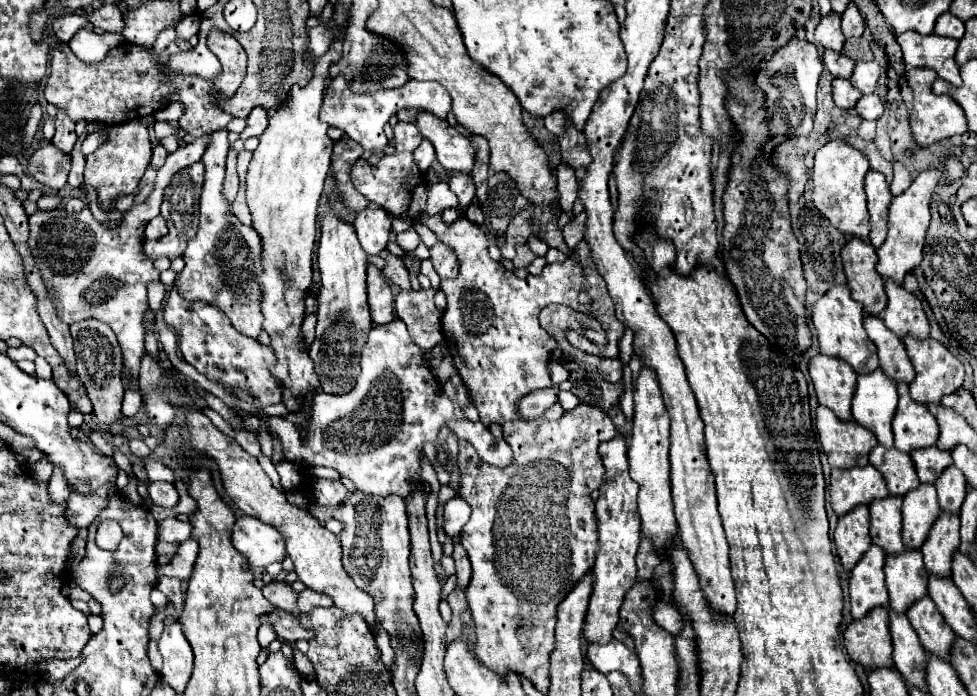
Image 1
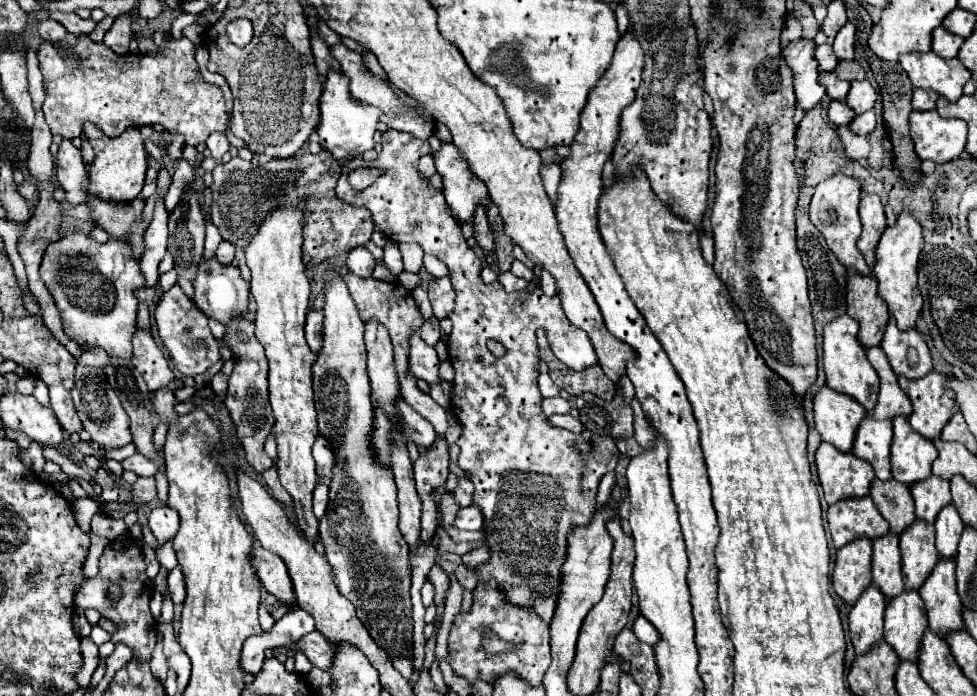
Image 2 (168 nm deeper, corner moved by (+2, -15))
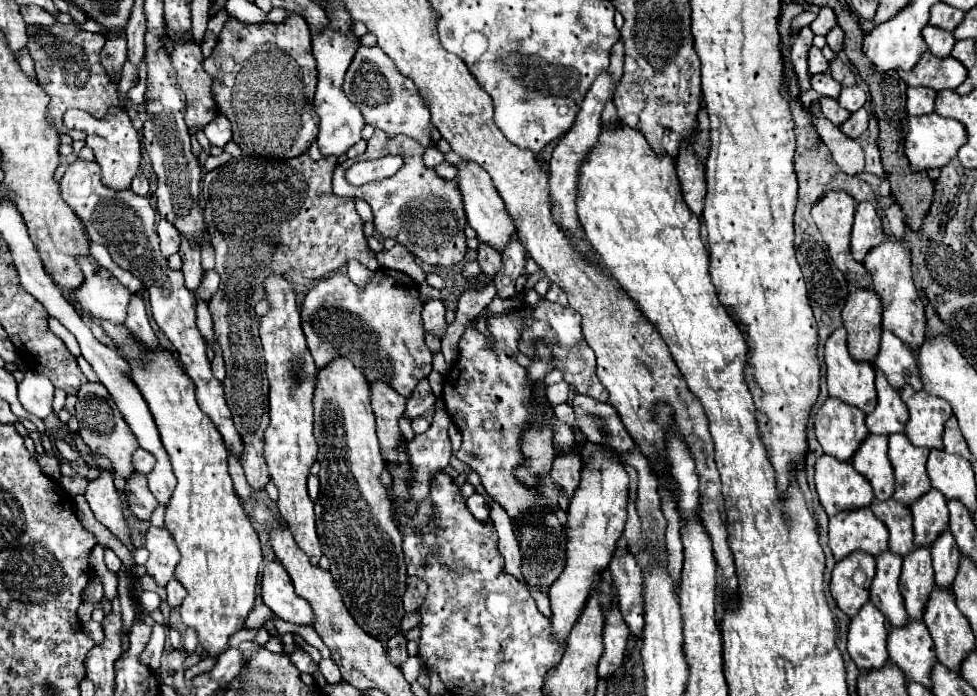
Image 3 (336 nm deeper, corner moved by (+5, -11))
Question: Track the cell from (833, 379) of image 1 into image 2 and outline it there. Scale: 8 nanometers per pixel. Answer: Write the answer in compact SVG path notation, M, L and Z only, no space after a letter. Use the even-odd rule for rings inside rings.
M828 385L822 387L814 397L814 423L822 441L852 451L854 431L866 417L866 409L848 395L832 391Z

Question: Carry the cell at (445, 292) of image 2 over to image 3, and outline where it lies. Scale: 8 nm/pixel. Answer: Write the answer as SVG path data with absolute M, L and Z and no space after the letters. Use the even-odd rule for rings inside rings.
M433 299L433 301L427 301L427 303L425 303L425 307L423 307L423 325L425 325L425 331L443 337L445 327L447 327L443 301Z

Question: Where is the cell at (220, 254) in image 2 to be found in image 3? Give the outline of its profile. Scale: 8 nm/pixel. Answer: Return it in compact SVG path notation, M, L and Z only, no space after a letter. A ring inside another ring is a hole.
M211 269L211 271L205 271L203 283L199 285L199 289L197 289L197 295L199 295L203 301L209 301L209 299L211 299L211 295L217 291L217 287L219 287L219 281L221 281L221 277L219 277L219 273L217 273L215 269Z

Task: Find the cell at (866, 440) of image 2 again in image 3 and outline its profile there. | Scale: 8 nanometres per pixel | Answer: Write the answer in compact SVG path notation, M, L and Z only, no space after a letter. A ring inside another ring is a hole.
M869 433L851 459L853 467L865 475L877 499L889 499L895 491L893 467L887 457L887 435Z

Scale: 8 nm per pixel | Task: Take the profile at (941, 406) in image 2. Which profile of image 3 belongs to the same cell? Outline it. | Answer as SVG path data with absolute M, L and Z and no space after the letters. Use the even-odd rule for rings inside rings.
M911 385L901 389L901 399L909 409L909 421L905 425L905 435L917 447L939 449L943 447L943 427L953 415L951 405L927 391L915 391Z

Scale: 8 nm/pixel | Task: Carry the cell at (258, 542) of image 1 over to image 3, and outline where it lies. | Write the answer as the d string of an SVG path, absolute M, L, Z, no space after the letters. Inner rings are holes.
M267 561L261 581L263 603L281 619L295 625L311 625L311 607L309 603L295 595L291 577L281 567L279 561Z

